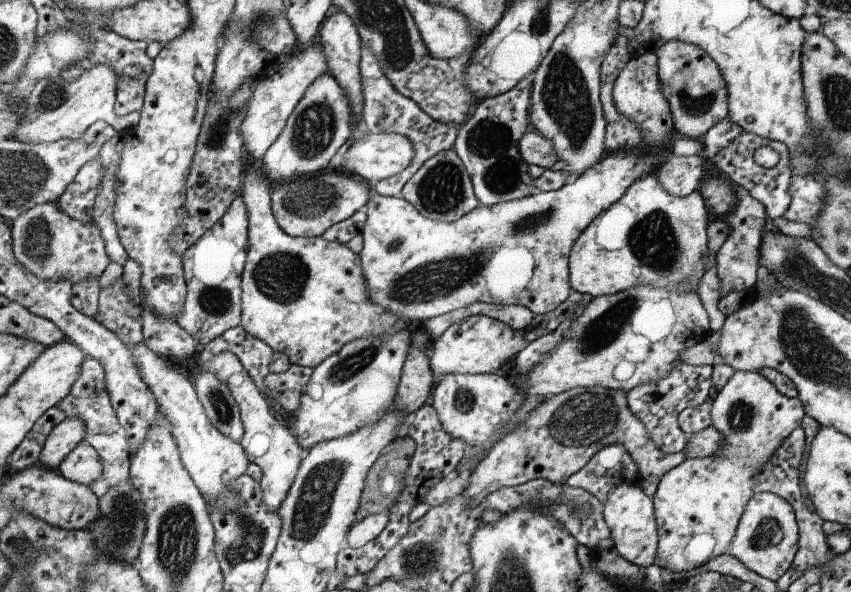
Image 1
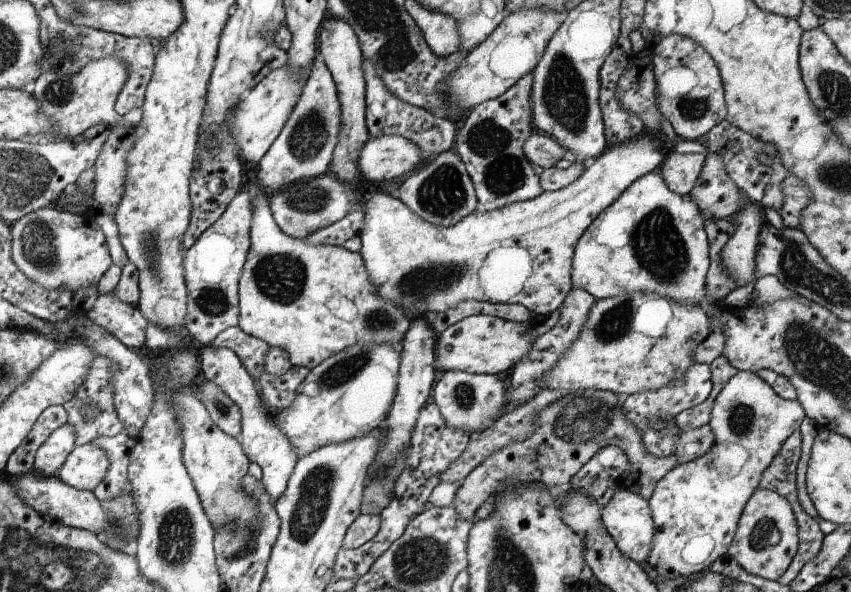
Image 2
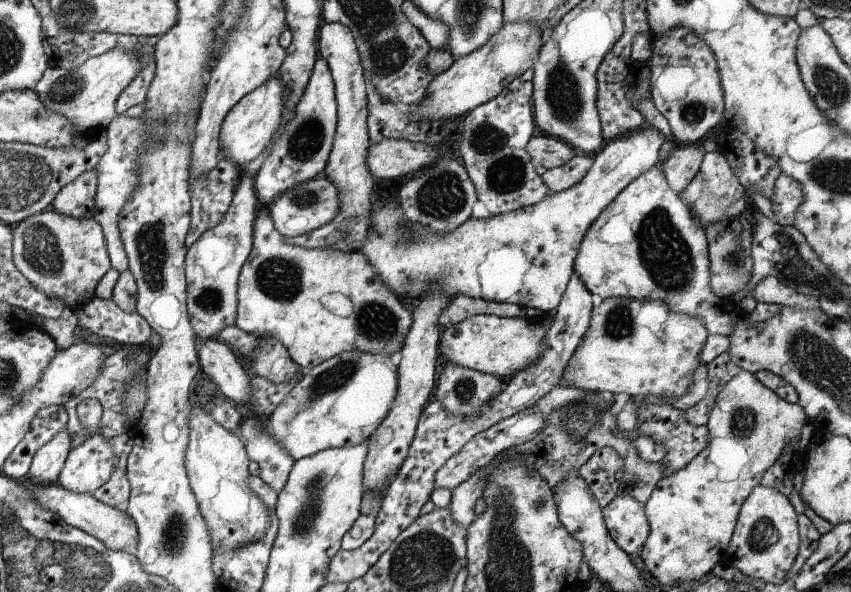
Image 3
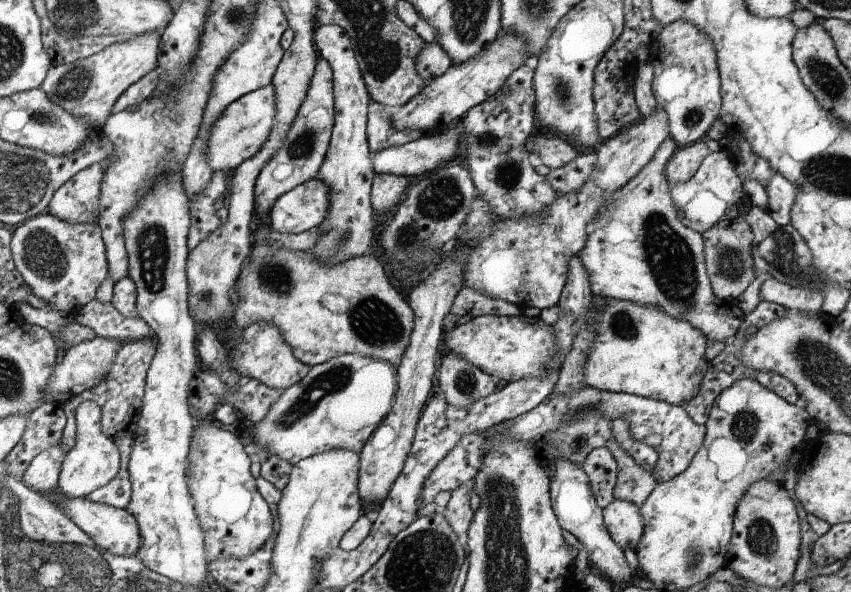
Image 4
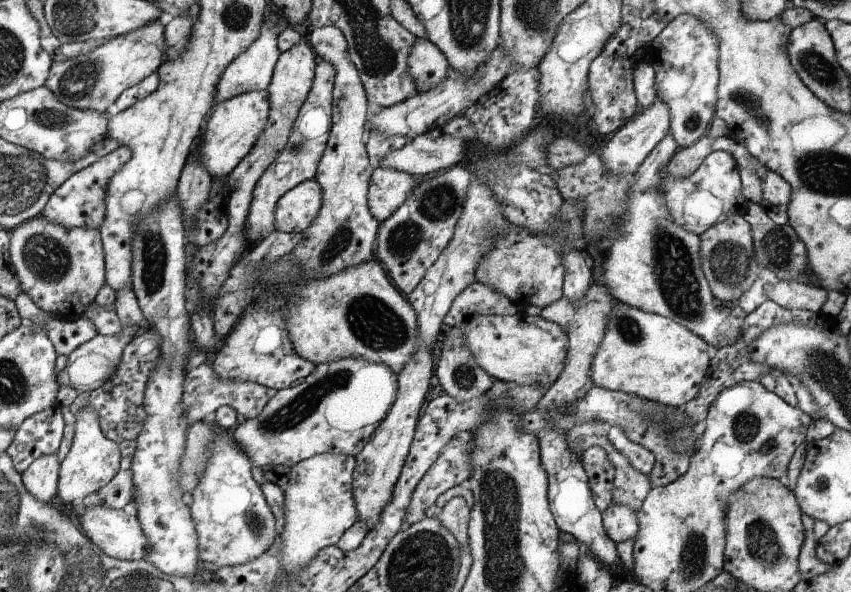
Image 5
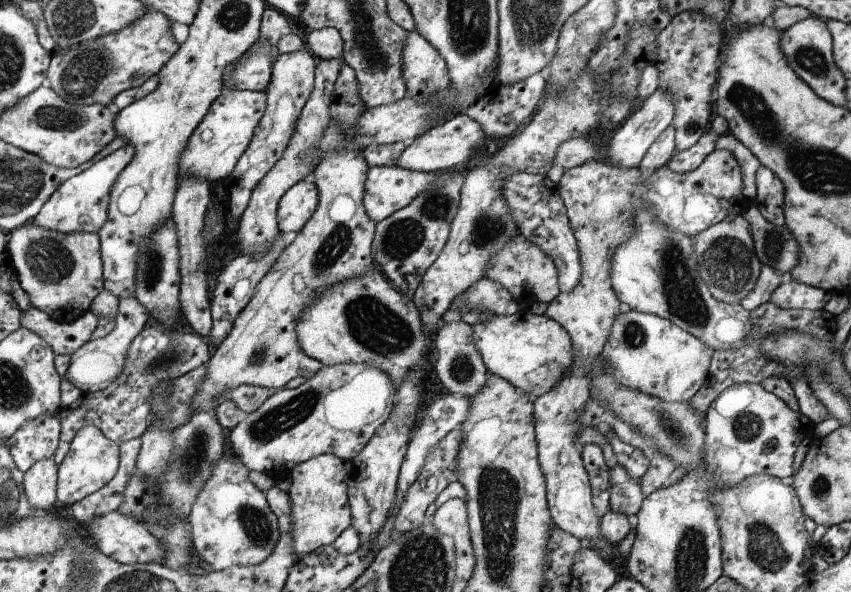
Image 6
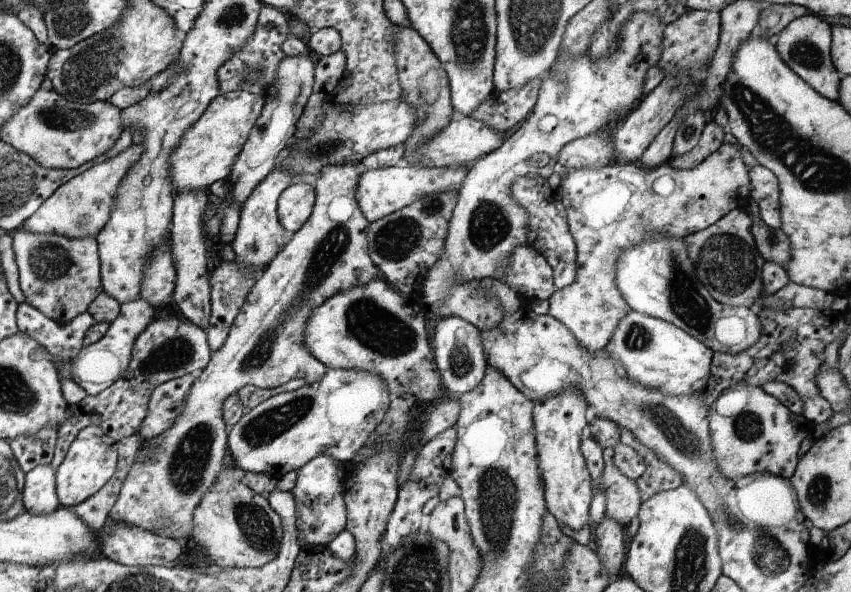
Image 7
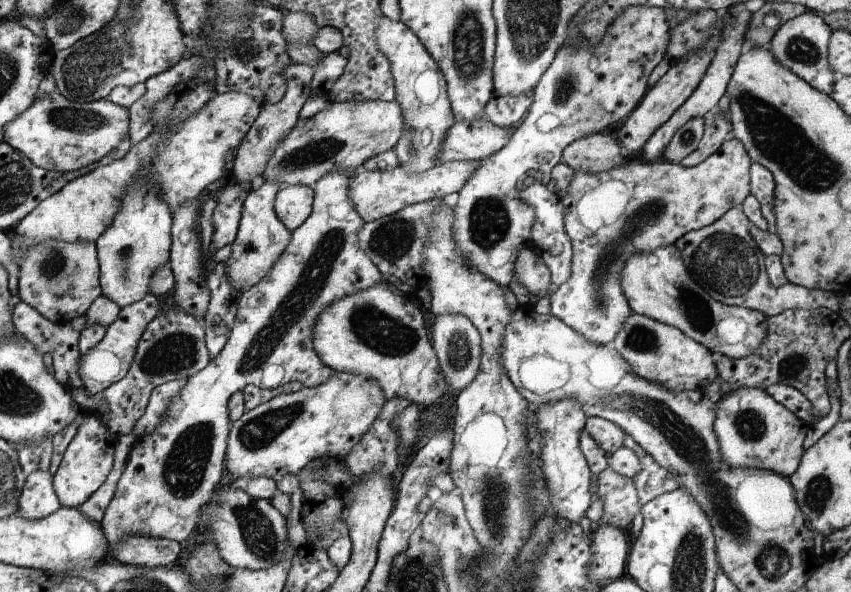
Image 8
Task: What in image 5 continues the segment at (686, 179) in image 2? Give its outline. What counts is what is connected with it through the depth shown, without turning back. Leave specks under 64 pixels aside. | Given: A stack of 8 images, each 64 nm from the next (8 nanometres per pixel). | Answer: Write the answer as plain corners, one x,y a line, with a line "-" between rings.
707,134
697,140
692,147
678,148
665,171
667,174
676,177
687,177
694,174
706,156
712,152
714,141
715,139

